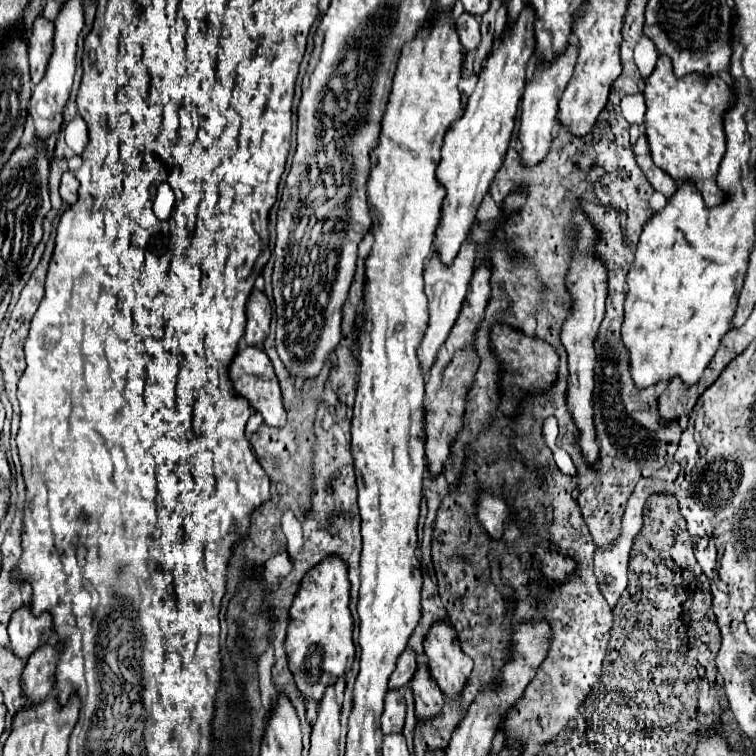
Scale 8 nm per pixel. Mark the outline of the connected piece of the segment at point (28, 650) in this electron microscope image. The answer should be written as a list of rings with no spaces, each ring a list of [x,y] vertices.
[[[23,606],[21,610],[17,610],[17,614],[13,614],[9,622],[9,640],[11,640],[9,648],[17,658],[27,660],[37,648],[49,642],[51,632],[53,630],[49,614],[33,618],[29,614],[29,606]]]

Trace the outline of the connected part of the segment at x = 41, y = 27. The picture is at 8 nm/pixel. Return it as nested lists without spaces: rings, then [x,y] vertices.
[[[39,16],[29,34],[29,64],[31,64],[31,80],[33,84],[39,84],[45,76],[47,62],[53,52],[53,22],[47,22],[43,16]]]

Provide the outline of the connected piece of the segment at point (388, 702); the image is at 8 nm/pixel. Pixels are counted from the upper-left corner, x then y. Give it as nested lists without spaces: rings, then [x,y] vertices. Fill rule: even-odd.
[[[391,690],[385,696],[385,712],[381,718],[381,730],[383,734],[393,734],[403,730],[403,720],[405,720],[405,700],[403,700],[403,690]]]

